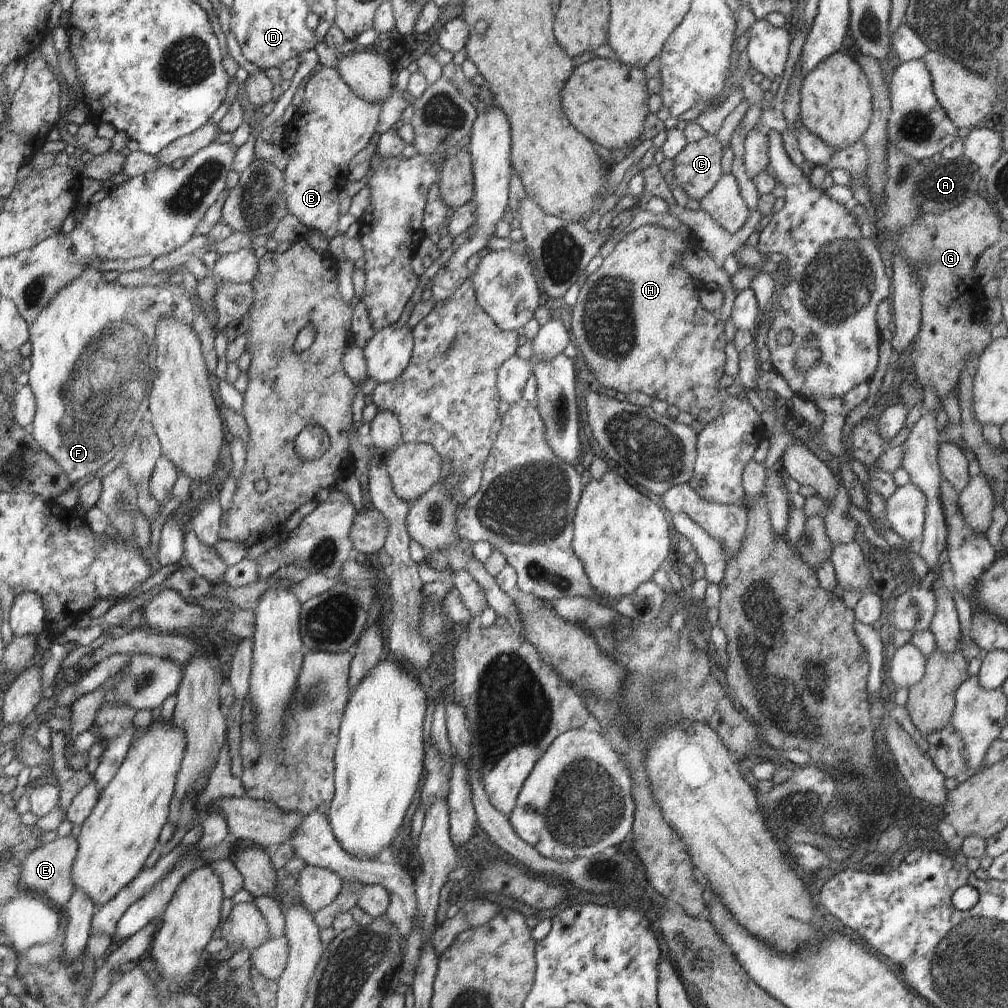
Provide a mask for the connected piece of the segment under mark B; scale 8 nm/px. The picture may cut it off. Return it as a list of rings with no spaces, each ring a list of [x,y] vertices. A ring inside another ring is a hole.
[[[321,68],[310,77],[304,88],[302,113],[299,120],[294,121],[294,128],[284,130],[282,147],[290,156],[284,172],[284,200],[288,210],[294,214],[302,224],[309,229],[319,231],[328,241],[338,234],[338,218],[340,218],[339,191],[343,185],[339,182],[340,176],[348,172],[348,163],[360,150],[364,150],[376,132],[376,122],[380,118],[383,104],[380,102],[366,102],[358,98],[352,89],[343,81],[337,69]]]

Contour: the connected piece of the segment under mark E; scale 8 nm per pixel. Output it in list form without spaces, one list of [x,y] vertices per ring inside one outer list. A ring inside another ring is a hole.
[[[72,835],[58,837],[52,842],[44,843],[38,846],[26,856],[22,863],[22,872],[20,873],[20,886],[24,890],[34,890],[46,896],[47,900],[52,900],[53,904],[66,908],[67,902],[72,896],[75,886],[72,882],[71,865],[78,854],[78,842]]]

